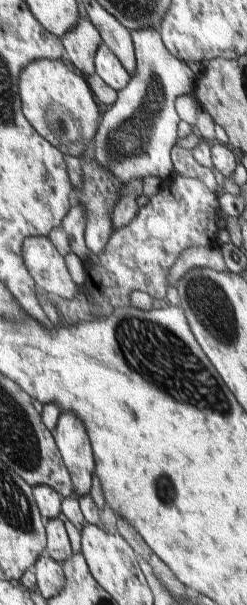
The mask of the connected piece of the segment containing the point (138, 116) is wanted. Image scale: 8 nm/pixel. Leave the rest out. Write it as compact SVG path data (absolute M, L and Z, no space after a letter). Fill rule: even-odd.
M151 29L131 31L134 51L136 54L136 69L125 89L118 91L117 100L103 114L99 132L95 135L92 155L107 171L114 175L123 186L133 179L141 181L147 176L159 176L162 180L173 178L174 166L170 157L171 149L179 141L178 124L182 118L176 111L176 98L194 92L196 74L191 68L167 50L160 32Z

